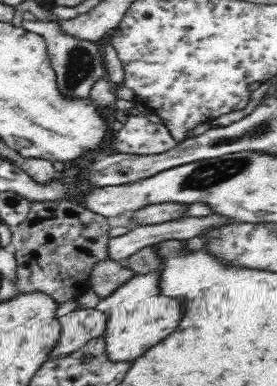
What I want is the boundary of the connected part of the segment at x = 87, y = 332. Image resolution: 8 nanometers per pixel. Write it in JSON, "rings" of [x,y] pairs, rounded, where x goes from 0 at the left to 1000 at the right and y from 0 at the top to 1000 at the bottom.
{"rings":[[[274,798],[209,824],[217,834],[217,878],[202,899],[181,909],[173,933],[242,922],[329,878],[375,868],[390,813],[347,798]]]}

